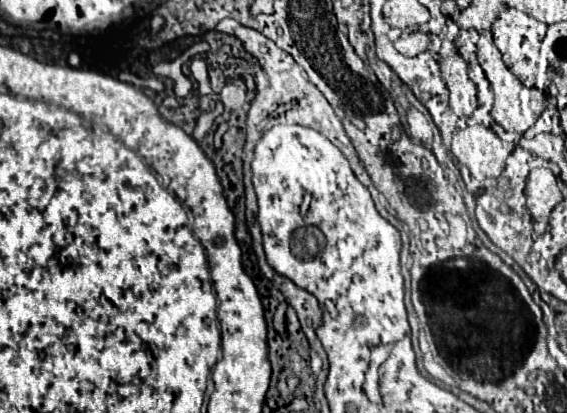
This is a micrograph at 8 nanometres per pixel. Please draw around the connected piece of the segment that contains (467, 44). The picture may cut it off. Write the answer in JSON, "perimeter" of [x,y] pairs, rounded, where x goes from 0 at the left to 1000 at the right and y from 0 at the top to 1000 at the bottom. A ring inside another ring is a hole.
{"perimeter":[[[838,70],[811,73],[808,92],[802,97],[802,114],[810,133],[832,128],[841,123],[840,104],[845,94],[845,82]]]}

